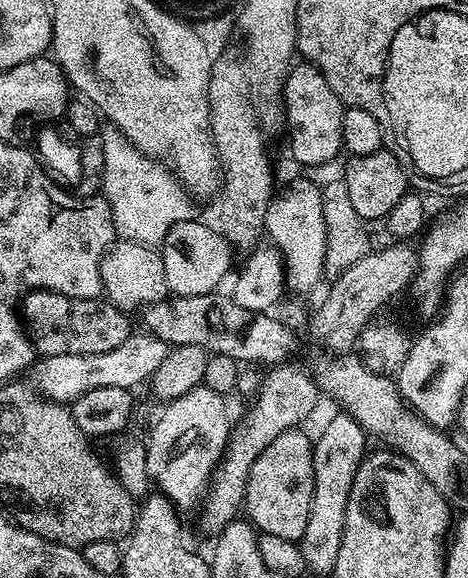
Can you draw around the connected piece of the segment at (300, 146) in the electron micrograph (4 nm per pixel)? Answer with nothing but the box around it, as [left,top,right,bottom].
[282,61,344,167]

